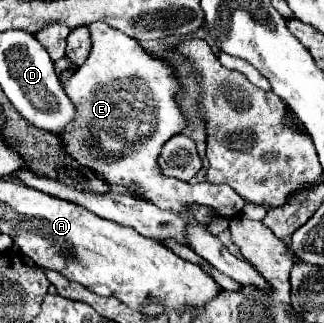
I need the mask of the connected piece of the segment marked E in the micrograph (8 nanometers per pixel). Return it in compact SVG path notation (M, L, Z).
M93 23L89 29L93 49L81 69L63 83L65 95L77 109L73 125L59 135L63 153L75 159L79 167L91 169L111 187L121 187L159 209L185 215L191 207L205 205L217 209L221 217L237 217L245 201L229 185L189 185L161 173L157 163L161 145L165 145L169 137L179 135L187 125L177 99L183 89L175 77L175 69L167 61L147 53L135 39L111 29L107 23Z

